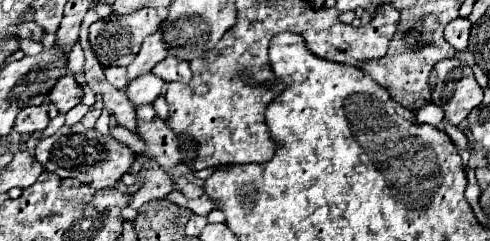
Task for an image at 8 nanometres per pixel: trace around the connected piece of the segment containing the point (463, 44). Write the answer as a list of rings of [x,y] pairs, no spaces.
[[[455,18],[445,28],[445,40],[455,50],[465,50],[467,48],[467,40],[469,40],[469,30],[471,30],[469,18]]]

